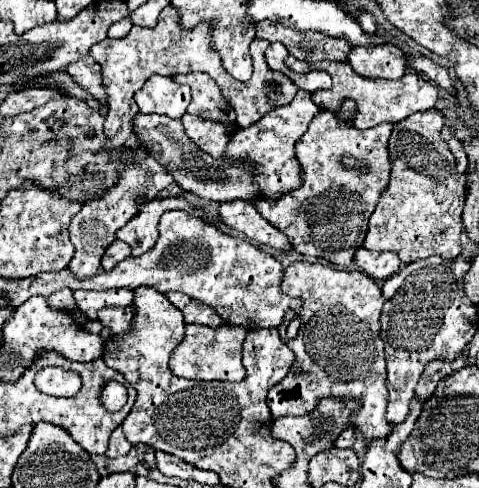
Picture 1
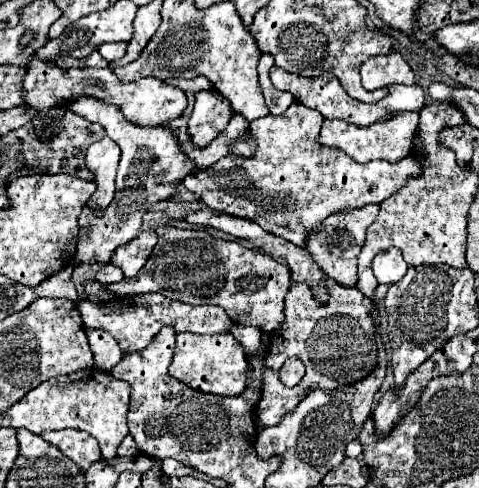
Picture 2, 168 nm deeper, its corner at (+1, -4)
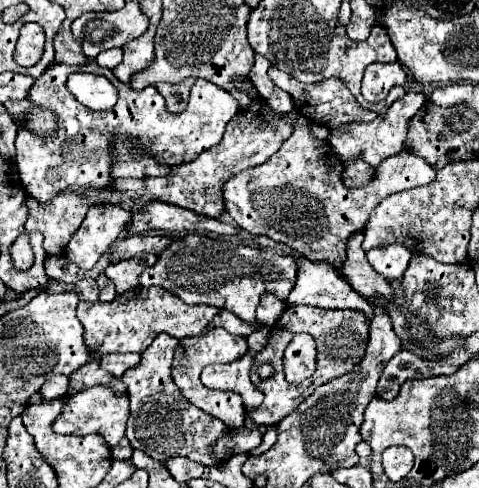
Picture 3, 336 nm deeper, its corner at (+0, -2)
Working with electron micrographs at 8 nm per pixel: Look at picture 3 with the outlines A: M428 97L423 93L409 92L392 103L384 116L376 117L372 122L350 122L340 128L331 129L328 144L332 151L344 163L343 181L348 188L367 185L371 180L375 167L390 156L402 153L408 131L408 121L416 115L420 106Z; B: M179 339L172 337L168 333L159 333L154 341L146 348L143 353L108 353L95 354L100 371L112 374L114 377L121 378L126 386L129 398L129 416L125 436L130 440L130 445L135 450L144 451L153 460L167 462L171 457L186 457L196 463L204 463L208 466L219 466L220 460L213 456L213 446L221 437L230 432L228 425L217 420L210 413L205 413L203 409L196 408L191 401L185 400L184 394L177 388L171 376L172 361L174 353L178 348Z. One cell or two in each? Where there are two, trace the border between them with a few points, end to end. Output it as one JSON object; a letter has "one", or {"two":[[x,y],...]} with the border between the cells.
{"A":{"two":[[343,162],[360,157],[374,167]]},"B":{"two":[[141,354],[138,362],[129,368],[122,377]]}}

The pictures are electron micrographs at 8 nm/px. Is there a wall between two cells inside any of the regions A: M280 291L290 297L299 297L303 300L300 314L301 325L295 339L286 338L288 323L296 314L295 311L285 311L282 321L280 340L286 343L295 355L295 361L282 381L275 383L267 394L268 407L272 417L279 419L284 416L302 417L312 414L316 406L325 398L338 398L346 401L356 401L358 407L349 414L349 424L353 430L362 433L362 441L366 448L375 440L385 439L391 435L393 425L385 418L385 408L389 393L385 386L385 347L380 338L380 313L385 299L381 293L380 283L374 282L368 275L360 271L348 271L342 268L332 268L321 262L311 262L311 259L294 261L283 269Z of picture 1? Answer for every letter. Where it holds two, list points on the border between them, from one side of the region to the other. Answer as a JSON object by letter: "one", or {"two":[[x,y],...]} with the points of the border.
{"A":"one"}

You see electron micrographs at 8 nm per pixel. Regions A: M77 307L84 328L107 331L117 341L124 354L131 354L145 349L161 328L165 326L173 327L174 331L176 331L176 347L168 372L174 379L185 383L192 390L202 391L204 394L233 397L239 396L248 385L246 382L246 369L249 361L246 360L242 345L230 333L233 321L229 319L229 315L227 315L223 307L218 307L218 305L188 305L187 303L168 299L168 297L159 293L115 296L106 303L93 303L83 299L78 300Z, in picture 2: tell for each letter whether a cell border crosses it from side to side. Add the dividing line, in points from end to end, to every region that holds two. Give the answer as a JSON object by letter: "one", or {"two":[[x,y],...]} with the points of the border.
{"A":{"two":[[229,332],[196,334],[183,331],[176,334]]}}

